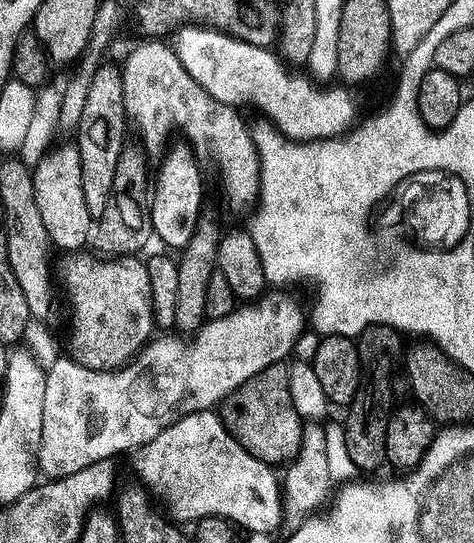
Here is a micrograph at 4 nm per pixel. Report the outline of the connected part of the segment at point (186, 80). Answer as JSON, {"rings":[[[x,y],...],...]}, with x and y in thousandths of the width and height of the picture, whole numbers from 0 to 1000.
{"rings":[[[304,72],[300,76],[302,77],[297,83],[272,101],[270,114],[259,114],[257,133],[262,138],[262,188],[266,190],[266,204],[270,206],[276,228],[285,232],[285,236],[287,230],[291,236],[295,236],[295,252],[300,258],[304,258],[306,267],[302,267],[302,273],[306,276],[312,273],[321,282],[338,282],[344,278],[346,265],[352,263],[354,250],[361,249],[363,238],[382,238],[382,241],[397,250],[399,262],[395,260],[395,265],[401,269],[416,298],[428,300],[432,306],[437,306],[435,302],[449,304],[449,308],[464,317],[464,341],[468,346],[473,346],[473,363],[477,368],[481,368],[483,381],[498,392],[511,390],[513,385],[527,383],[525,387],[530,387],[549,368],[549,280],[544,278],[544,271],[532,254],[532,238],[527,236],[527,230],[521,230],[521,227],[515,225],[515,215],[511,210],[506,210],[513,206],[502,204],[500,195],[496,193],[460,190],[460,182],[445,179],[443,173],[435,169],[432,164],[426,162],[424,157],[414,151],[414,147],[403,142],[403,138],[399,138],[384,123],[384,116],[380,110],[376,110],[376,107],[371,107],[369,88],[354,85],[352,90],[352,87],[346,85],[348,77],[338,72]]]}

